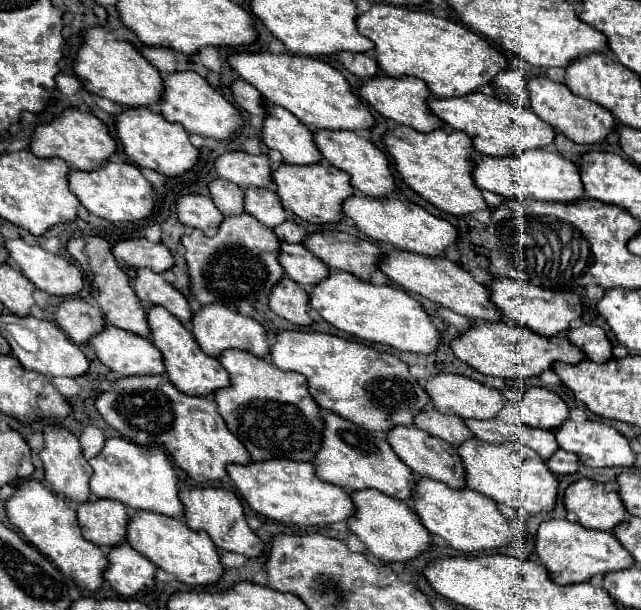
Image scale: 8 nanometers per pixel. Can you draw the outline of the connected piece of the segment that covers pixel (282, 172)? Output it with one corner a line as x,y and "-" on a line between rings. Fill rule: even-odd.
326,161
312,163
312,165
290,165
282,163
278,169
272,171
272,181
276,185
276,195
280,197
280,203
286,211
294,213
296,217
310,221
310,223
336,223
340,221
342,207
340,203
354,193
350,187
350,179
340,169
332,167

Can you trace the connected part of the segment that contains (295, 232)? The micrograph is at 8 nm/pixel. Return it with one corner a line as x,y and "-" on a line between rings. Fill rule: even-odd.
284,221
282,225
274,227
274,233
278,235
280,241
286,241
286,243
302,243
306,237
304,229
294,221

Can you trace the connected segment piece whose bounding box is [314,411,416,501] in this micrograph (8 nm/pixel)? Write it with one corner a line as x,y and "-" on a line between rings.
328,411
322,413
322,421
324,421
322,441
314,457
316,463
314,473
320,479
350,491
378,489
380,493
386,493
400,501
410,499
416,477
412,469
400,461
400,457
392,451
392,447
382,435
368,433
368,429
360,429
358,425
344,421
344,417
338,417
336,413
328,413

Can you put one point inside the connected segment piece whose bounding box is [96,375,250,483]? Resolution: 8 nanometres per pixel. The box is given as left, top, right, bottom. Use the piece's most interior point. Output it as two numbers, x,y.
147,410

